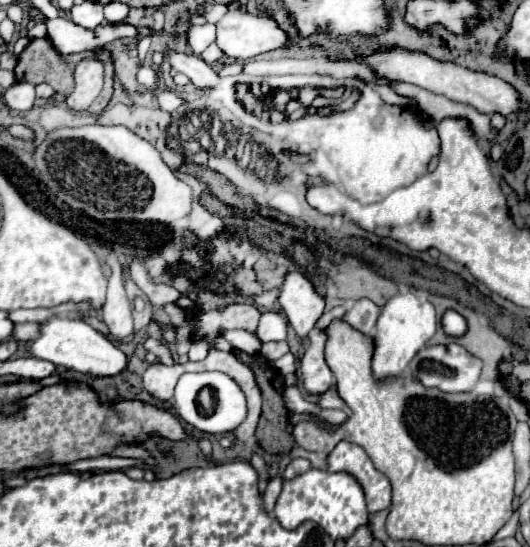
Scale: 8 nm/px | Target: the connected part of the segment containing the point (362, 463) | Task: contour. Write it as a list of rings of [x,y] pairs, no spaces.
[[[342,441],[336,445],[328,459],[330,473],[348,473],[360,483],[366,495],[368,511],[374,513],[390,507],[390,481],[374,467],[374,463],[362,447]]]

